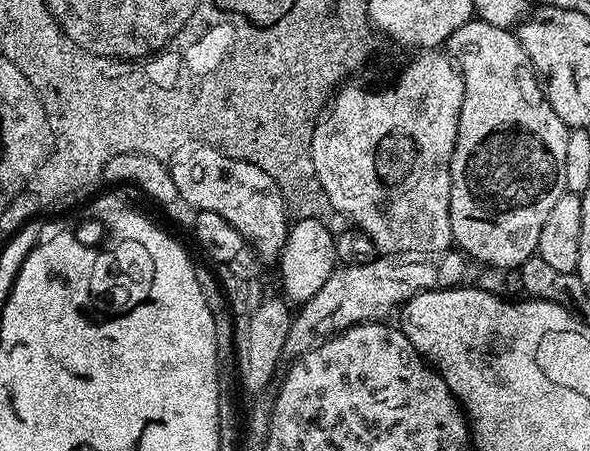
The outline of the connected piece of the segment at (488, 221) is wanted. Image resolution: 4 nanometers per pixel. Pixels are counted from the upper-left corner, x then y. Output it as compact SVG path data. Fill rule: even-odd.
M475 17L470 22L460 25L460 29L456 29L456 33L452 33L452 37L448 40L449 47L451 51L449 51L449 54L456 60L456 66L461 71L462 80L464 81L464 105L460 113L458 136L452 153L452 161L450 162L452 237L457 250L466 252L474 260L475 264L487 263L490 267L514 267L514 269L518 269L521 268L524 261L528 261L536 254L538 242L540 241L540 229L544 229L544 221L548 221L548 213L552 213L552 205L556 205L556 201L560 201L560 197L566 192L564 153L568 150L570 131L566 123L560 121L560 117L556 117L552 105L546 100L545 90L538 76L534 74L532 61L528 57L528 53L524 53L524 45L520 45L517 34L513 30L488 25L482 19Z

